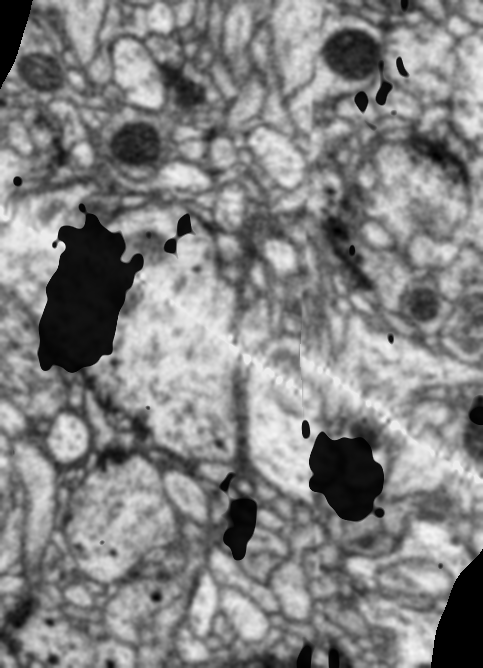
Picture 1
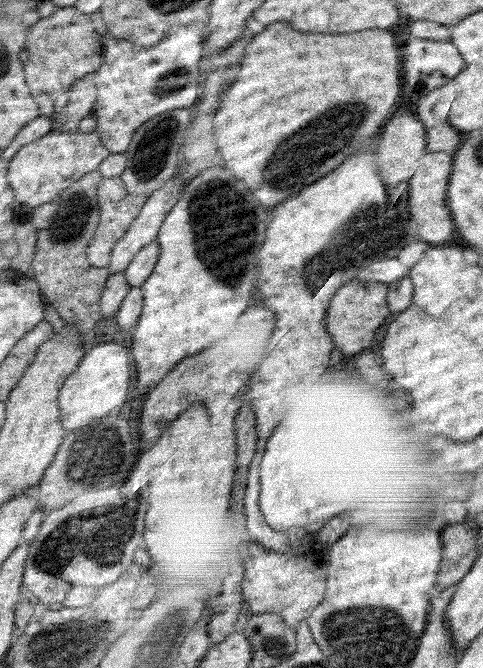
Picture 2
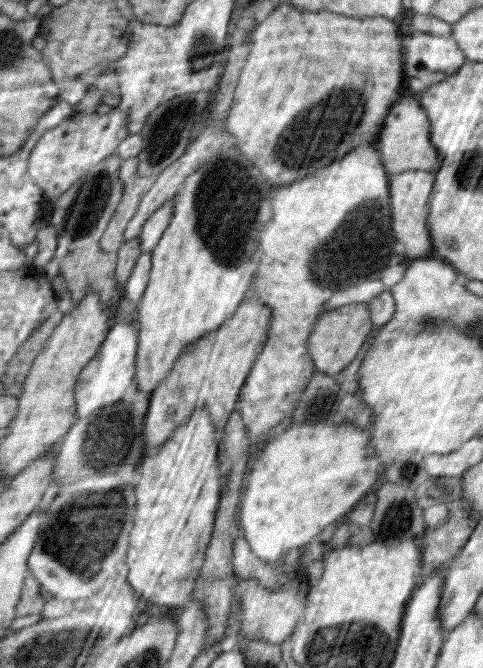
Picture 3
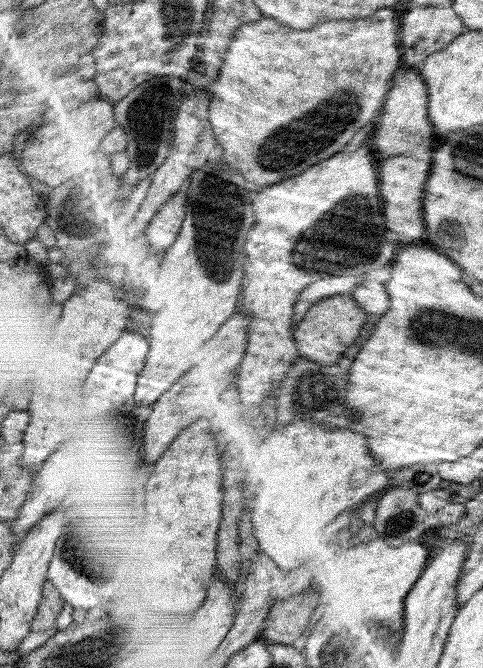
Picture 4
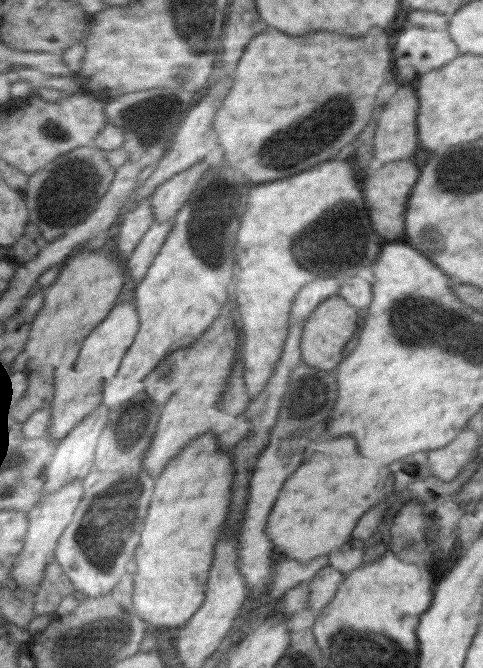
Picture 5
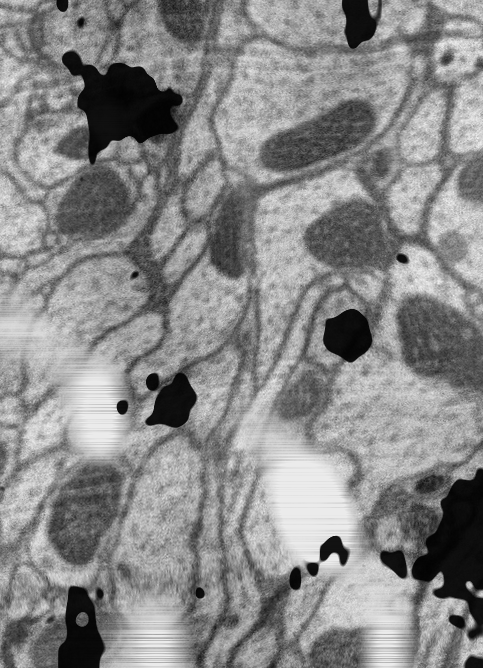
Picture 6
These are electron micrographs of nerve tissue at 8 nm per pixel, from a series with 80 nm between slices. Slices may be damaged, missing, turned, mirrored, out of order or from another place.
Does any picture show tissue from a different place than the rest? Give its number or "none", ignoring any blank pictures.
1

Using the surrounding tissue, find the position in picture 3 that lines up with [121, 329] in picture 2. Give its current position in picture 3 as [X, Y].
[128, 311]

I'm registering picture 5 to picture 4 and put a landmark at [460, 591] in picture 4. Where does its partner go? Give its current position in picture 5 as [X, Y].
[472, 621]

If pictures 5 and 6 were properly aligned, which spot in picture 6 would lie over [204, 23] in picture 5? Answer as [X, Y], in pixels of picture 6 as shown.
[195, 20]

